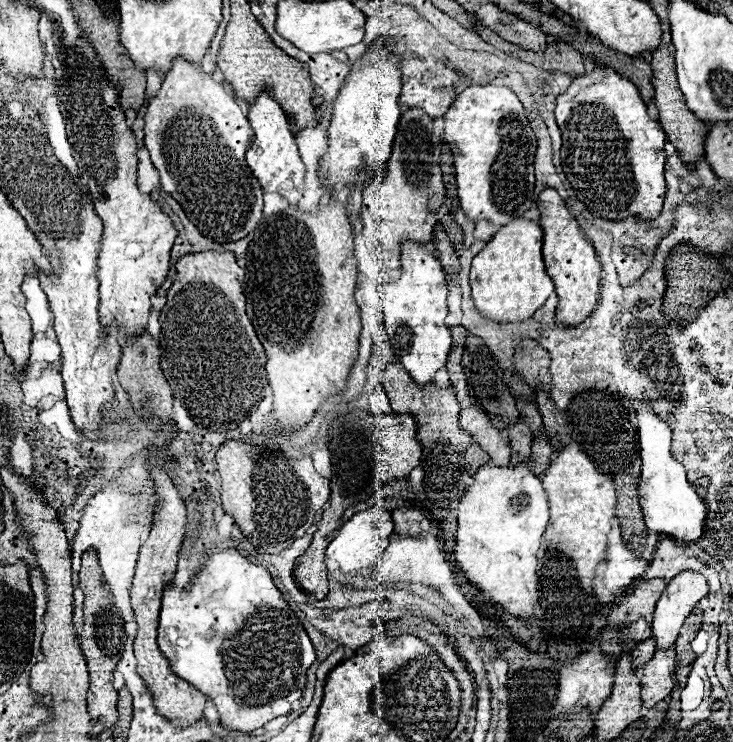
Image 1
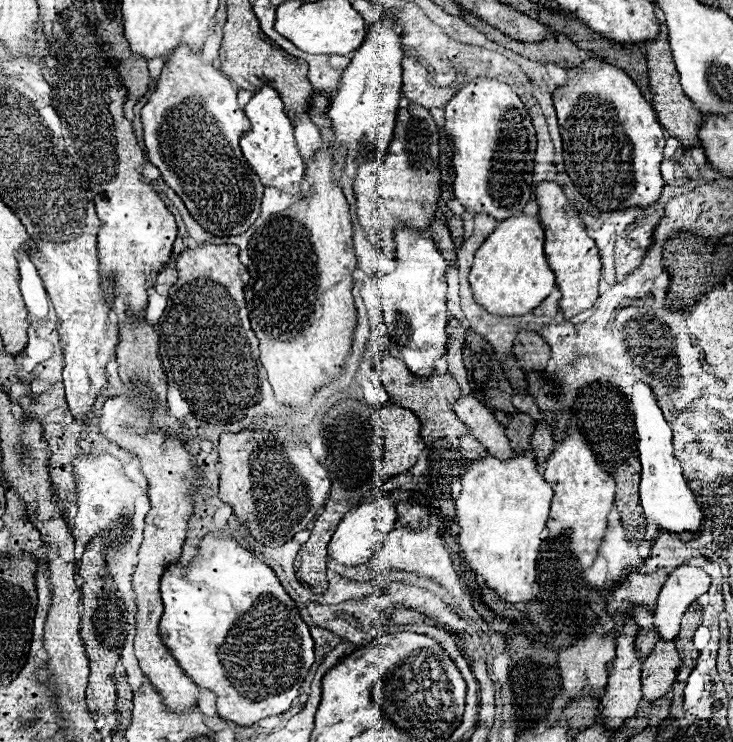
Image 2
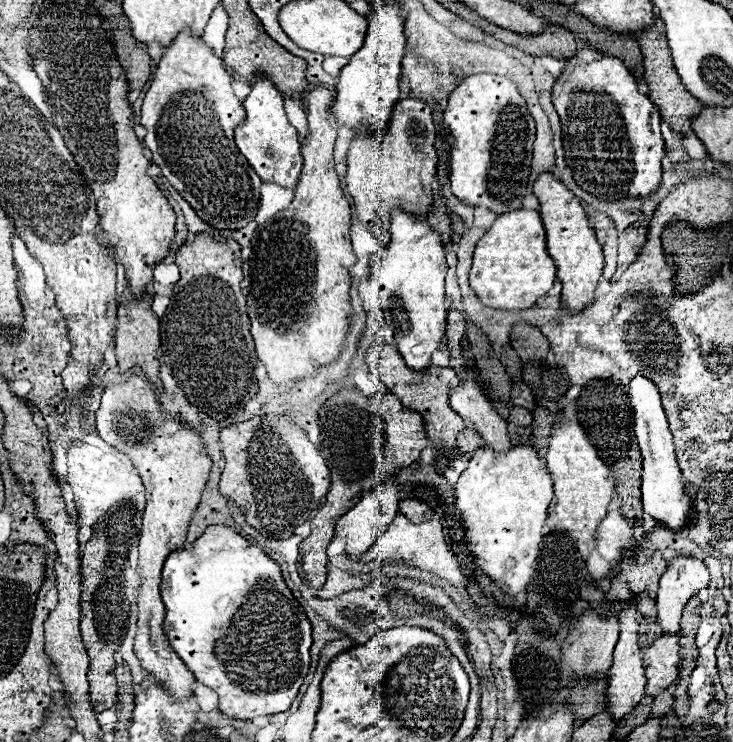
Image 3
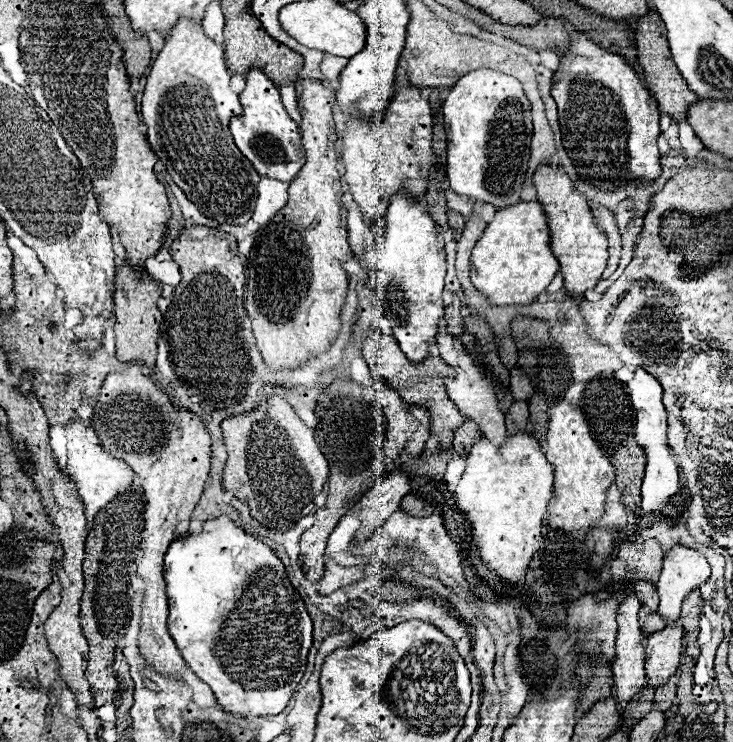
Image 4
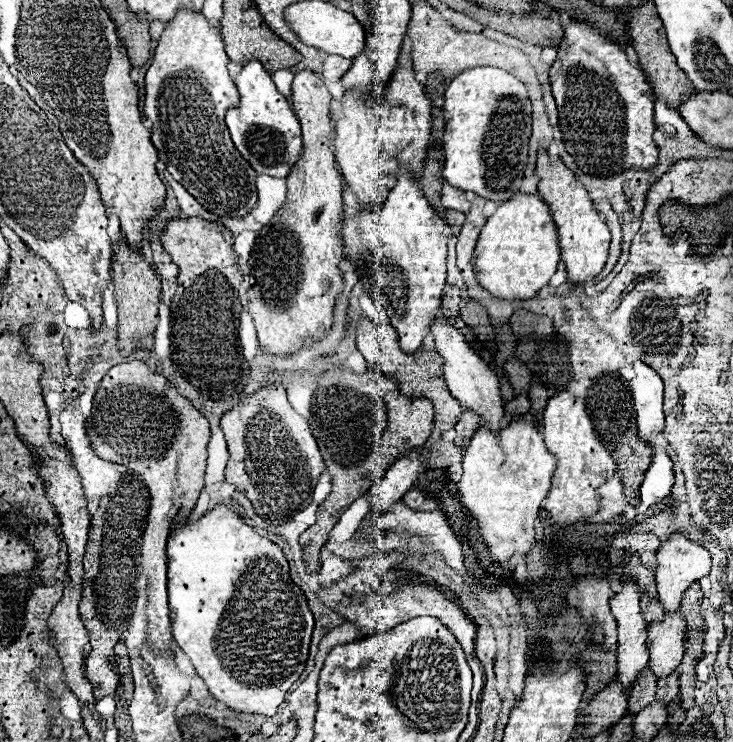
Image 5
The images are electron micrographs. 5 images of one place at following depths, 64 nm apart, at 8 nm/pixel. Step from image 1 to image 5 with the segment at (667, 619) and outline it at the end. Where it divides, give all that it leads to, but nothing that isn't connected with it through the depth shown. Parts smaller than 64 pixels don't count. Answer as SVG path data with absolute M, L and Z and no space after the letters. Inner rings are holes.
M674 532L668 536L666 542L660 544L658 548L658 566L656 566L656 586L658 586L658 596L660 602L664 604L666 612L674 612L676 608L680 608L680 598L684 594L684 590L698 582L700 578L708 576L710 572L710 554L706 548L702 548L702 544L686 538L680 532Z

